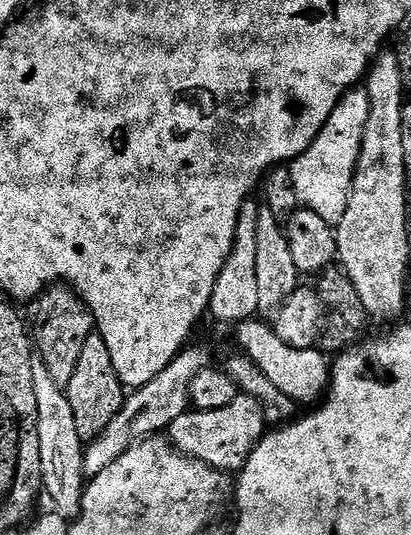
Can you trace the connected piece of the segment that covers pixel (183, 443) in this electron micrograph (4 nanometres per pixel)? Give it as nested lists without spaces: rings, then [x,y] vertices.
[[[238,395],[220,410],[187,410],[170,421],[168,439],[185,456],[195,456],[205,464],[219,470],[241,469],[246,457],[267,431],[266,416],[262,407],[251,396]]]

